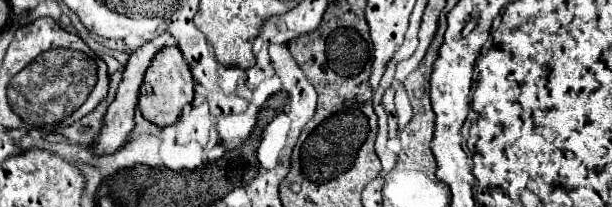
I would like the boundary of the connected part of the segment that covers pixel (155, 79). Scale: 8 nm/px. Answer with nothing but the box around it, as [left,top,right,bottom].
[138,47,194,127]

